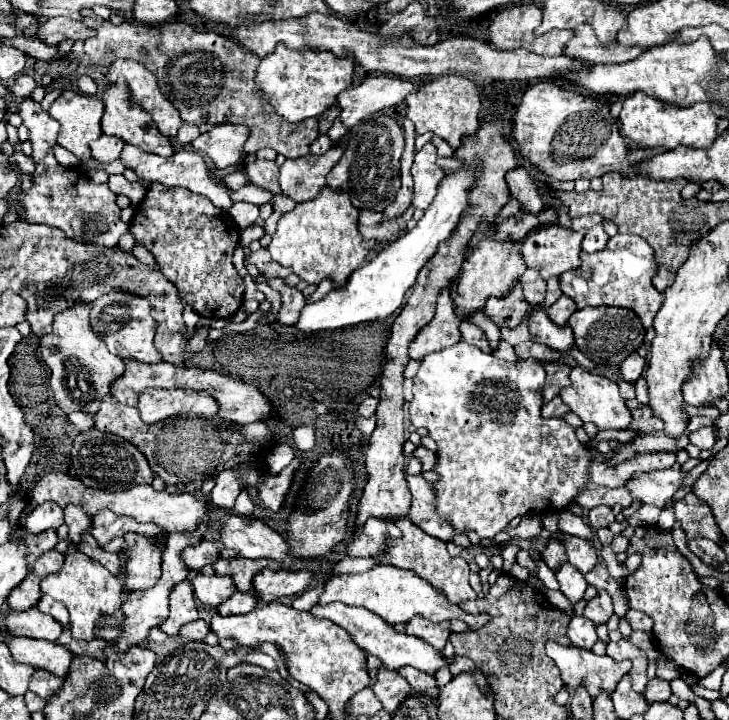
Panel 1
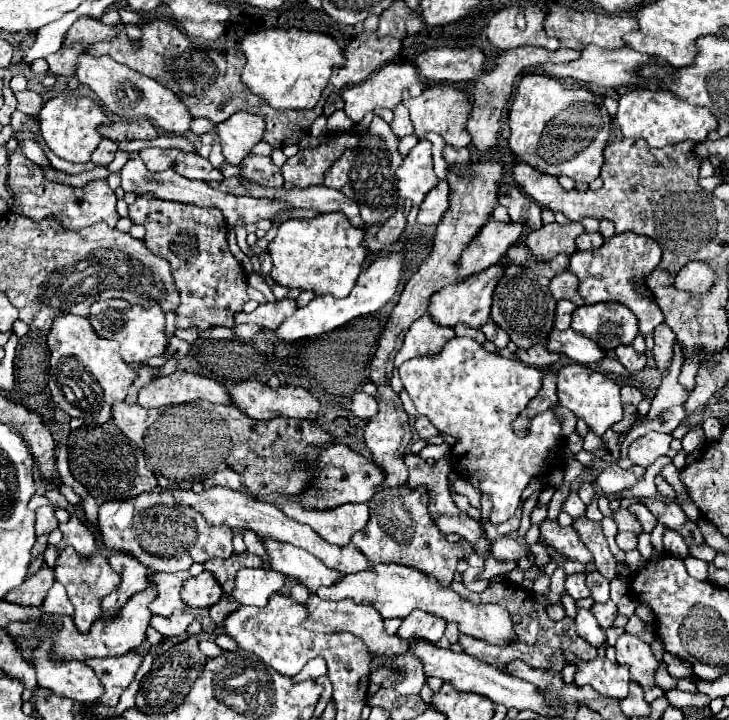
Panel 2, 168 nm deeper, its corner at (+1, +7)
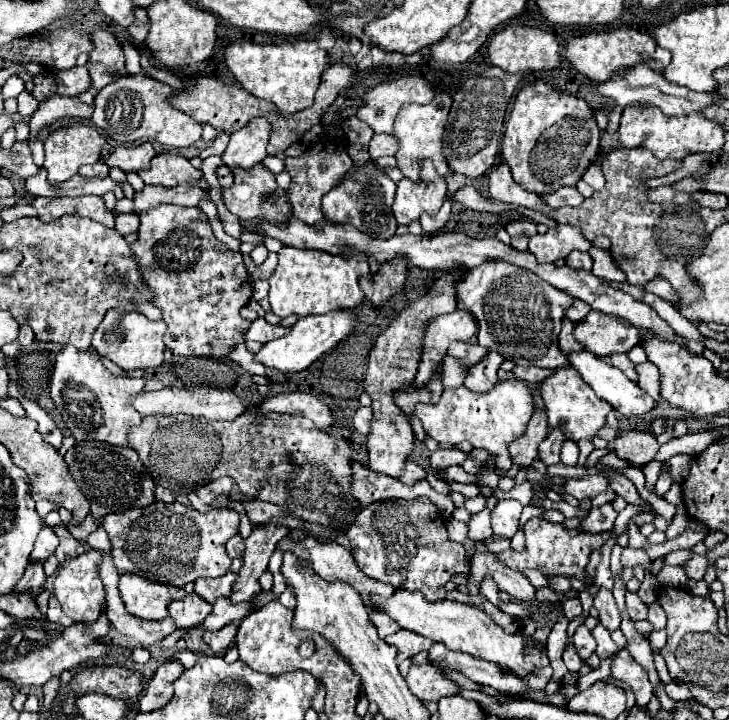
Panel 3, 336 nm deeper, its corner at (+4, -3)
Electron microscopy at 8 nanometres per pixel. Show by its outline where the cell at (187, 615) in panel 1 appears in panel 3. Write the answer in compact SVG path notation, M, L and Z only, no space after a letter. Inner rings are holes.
M123 574L119 578L119 592L129 614L141 620L163 620L169 616L167 606L173 600L181 600L187 592L171 584L151 582L141 576Z

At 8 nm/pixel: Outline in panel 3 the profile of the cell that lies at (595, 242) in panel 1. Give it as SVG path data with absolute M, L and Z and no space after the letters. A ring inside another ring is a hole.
M573 250L565 262L567 262L567 266L579 268L579 270L591 270L591 266L593 266L593 258L587 252L579 252L579 250Z

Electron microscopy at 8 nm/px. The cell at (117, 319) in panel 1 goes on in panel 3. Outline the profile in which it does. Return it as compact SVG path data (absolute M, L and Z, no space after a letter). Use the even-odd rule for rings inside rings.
M109 310L97 330L93 332L93 348L121 366L123 370L147 370L155 368L163 362L163 334L165 334L165 322L157 320L147 320L139 312L119 312L119 310Z

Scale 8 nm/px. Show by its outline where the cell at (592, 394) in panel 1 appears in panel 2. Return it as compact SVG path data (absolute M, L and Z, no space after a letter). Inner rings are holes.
M568 364L558 370L558 398L560 398L560 406L572 410L598 436L602 436L614 422L618 422L622 418L620 386L614 380L610 380L608 376L594 372L582 364Z

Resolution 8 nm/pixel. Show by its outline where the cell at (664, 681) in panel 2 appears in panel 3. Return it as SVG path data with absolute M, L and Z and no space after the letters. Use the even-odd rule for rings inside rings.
M671 682L671 684L667 684L667 686L665 686L665 692L667 692L669 698L673 698L673 700L691 700L691 698L693 698L691 692L689 692L689 688L685 688L685 684L681 684L681 682Z

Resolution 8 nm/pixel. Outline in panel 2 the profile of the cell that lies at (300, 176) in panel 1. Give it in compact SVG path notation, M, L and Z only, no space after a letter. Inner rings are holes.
M344 133L328 136L316 148L298 150L296 156L288 158L282 166L284 188L308 188L312 184L324 182L324 172L344 154L347 149L358 146L355 134Z

